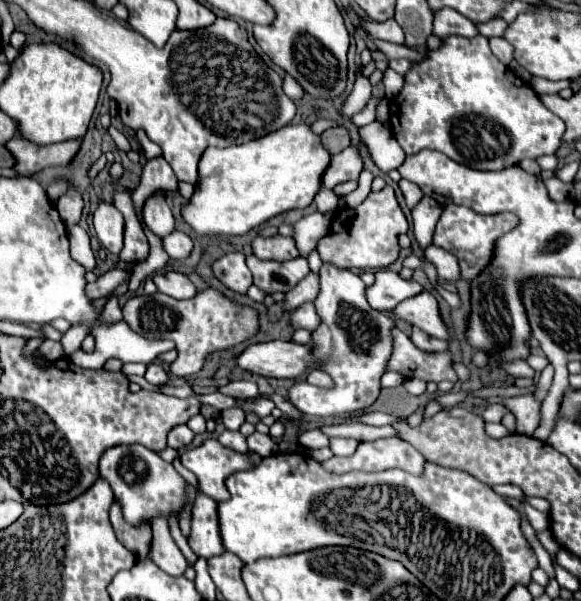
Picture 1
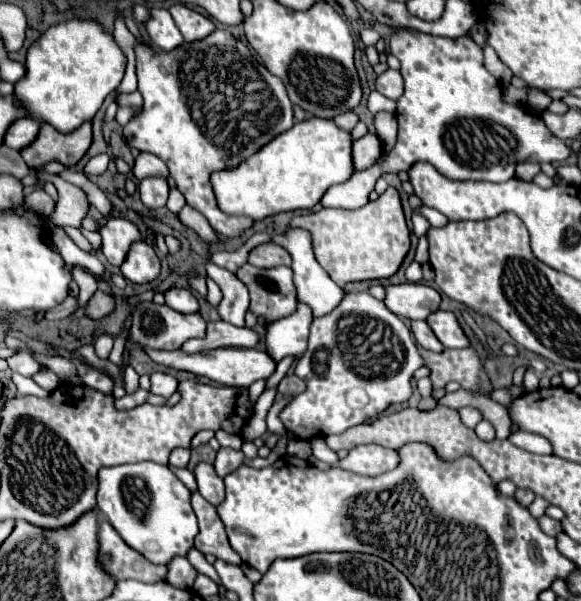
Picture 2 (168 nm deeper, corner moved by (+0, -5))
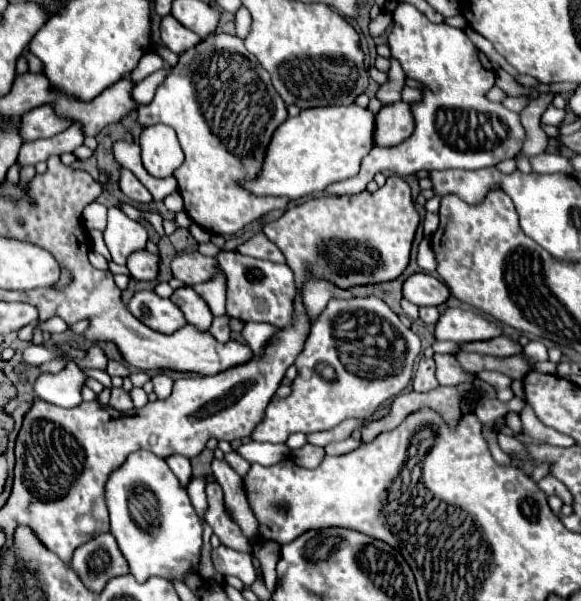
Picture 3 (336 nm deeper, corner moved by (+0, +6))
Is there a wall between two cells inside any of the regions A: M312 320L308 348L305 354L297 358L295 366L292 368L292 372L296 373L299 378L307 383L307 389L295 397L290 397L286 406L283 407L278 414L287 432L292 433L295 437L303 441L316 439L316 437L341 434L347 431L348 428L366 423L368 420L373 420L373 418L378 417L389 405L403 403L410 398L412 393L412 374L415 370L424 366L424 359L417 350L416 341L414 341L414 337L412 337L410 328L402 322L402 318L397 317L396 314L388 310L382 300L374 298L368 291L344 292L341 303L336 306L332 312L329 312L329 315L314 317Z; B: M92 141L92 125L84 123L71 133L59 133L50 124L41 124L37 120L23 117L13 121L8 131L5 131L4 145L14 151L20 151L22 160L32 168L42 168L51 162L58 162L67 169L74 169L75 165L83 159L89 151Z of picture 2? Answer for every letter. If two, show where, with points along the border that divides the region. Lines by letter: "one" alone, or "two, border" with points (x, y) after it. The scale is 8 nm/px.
A: one
B: two, border (41, 124), (35, 138), (20, 151)

